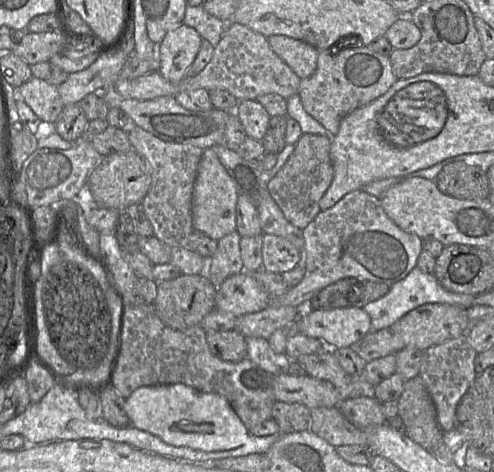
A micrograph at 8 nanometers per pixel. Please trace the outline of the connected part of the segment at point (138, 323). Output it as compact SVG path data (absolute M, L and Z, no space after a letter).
M126 304L124 306L119 352L112 369L110 383L125 399L142 386L181 383L200 392L216 393L225 397L245 427L251 430L272 417L273 405L277 401L273 390L273 379L274 375L247 358L239 362L228 362L216 357L210 351L206 332L200 326L176 330L162 322L152 304Z

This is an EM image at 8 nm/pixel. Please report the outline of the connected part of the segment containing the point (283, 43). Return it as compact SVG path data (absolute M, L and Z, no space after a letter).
M283 35L267 38L273 52L302 80L314 74L318 50L300 40Z

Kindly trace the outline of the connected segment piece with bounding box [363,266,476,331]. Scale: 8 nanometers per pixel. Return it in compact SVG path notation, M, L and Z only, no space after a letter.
M415 266L405 278L390 285L389 291L383 297L368 303L363 307L363 310L370 316L371 331L378 331L390 328L409 311L424 304L446 303L467 309L472 307L474 296L476 295L447 291L441 286L434 274L423 273Z

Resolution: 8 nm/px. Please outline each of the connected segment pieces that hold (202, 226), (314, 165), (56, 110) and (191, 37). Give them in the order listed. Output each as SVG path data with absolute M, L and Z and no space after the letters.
M203 150L192 195L192 219L195 230L216 241L236 231L238 195L235 181L221 164L214 150Z
M302 134L283 167L267 182L270 196L285 218L299 229L304 229L321 211L319 201L333 179L331 137Z
M32 76L18 87L18 91L41 121L54 123L57 120L63 108L57 86Z
M183 23L167 32L160 45L160 75L173 84L179 83L195 60L201 42L200 34Z

